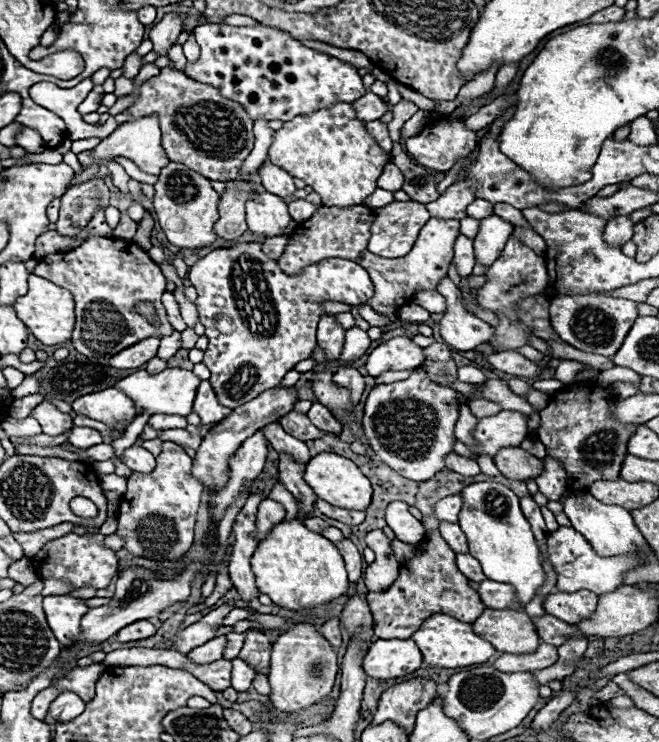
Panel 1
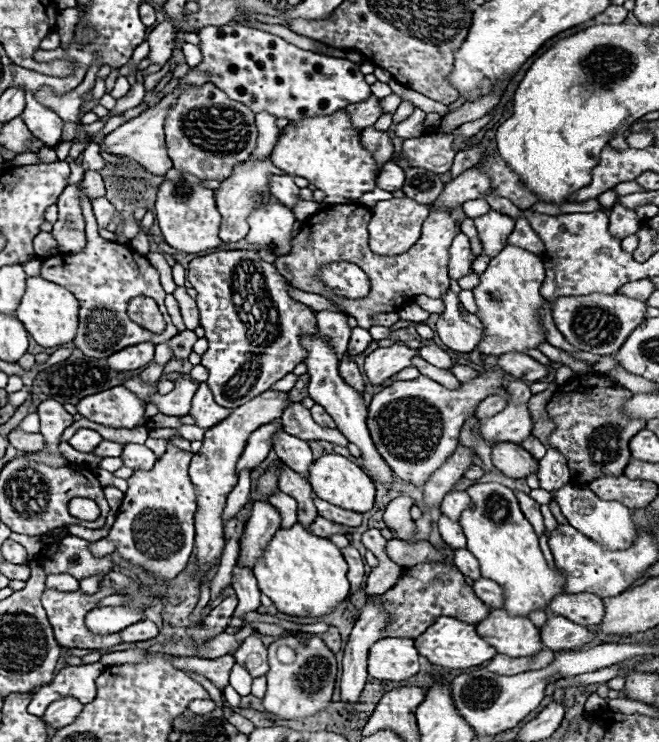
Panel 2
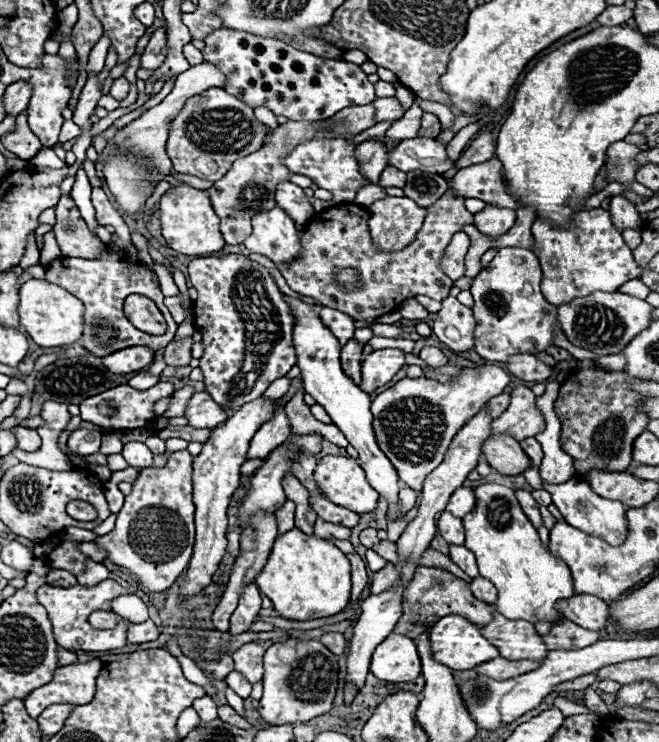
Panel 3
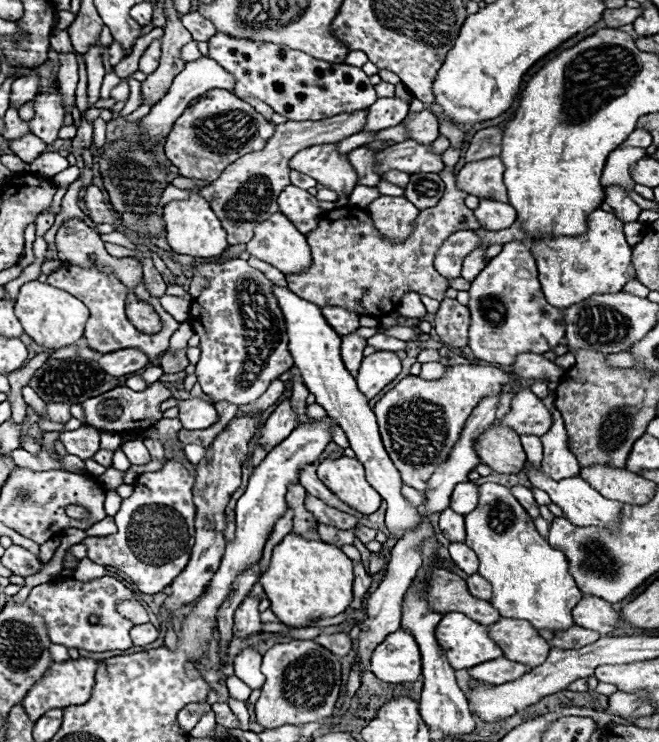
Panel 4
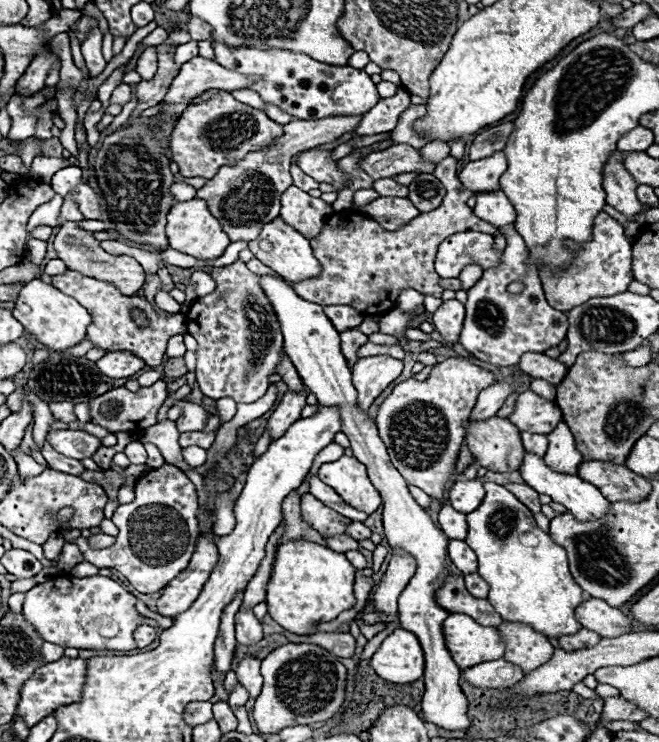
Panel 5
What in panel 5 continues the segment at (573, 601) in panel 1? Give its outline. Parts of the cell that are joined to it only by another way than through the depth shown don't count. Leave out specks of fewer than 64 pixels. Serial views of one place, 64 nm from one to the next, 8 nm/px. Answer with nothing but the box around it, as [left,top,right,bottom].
[576,598,632,636]

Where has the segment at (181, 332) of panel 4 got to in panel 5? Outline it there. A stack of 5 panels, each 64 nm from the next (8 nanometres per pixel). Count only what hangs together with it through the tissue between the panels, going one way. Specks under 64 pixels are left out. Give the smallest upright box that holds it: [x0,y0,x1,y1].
[166,331,186,358]

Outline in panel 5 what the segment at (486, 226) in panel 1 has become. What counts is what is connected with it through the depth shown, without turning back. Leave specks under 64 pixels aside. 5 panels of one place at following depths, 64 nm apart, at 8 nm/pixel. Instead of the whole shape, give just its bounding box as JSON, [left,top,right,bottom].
[474,192,516,228]

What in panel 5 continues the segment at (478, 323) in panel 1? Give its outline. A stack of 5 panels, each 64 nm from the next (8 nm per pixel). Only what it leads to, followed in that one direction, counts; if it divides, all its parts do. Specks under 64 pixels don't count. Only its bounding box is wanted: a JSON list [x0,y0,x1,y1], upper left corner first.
[434,300,464,344]

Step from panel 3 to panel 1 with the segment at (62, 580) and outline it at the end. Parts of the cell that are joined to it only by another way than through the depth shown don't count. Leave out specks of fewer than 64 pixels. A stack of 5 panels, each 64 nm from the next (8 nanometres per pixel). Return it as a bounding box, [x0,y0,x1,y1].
[42,580,72,596]

